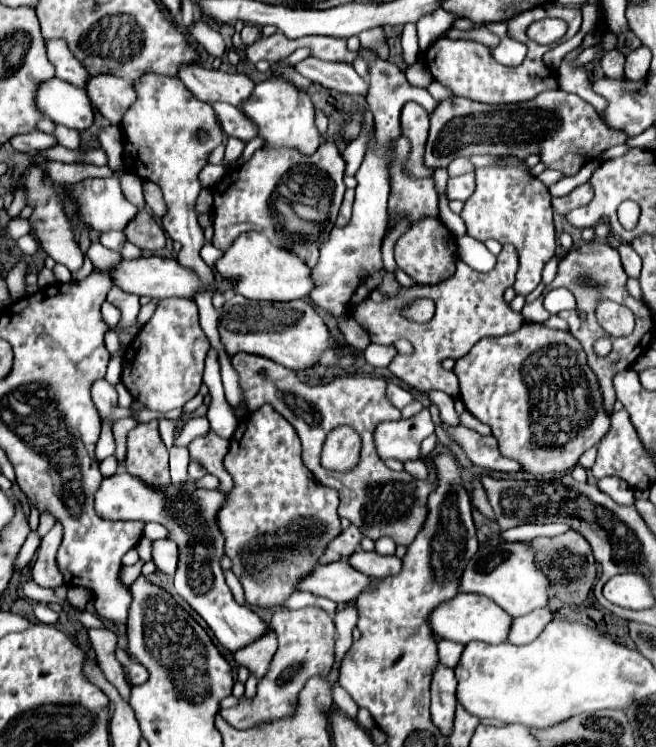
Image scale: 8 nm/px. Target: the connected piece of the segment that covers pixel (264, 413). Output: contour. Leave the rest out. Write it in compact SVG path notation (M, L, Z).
M261 407L239 423L223 465L235 479L229 499L225 499L225 507L219 511L219 527L225 535L225 555L233 561L231 571L241 581L249 605L277 607L293 593L293 583L317 565L329 539L341 533L337 491L315 481L301 461L301 441L297 431L277 411L273 411L273 407Z

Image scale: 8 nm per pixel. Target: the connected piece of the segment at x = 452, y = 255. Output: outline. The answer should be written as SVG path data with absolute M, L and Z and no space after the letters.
M426 217L418 221L395 243L393 253L397 267L405 271L411 279L417 279L415 283L439 283L451 277L455 271L455 259L457 259L455 237L443 227L439 217Z

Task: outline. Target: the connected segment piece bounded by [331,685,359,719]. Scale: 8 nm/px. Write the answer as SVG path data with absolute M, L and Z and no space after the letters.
M333 685L333 703L335 703L335 707L341 711L341 713L345 713L347 717L351 717L351 719L355 719L355 715L357 715L357 705L355 705L355 701L339 687L339 685Z

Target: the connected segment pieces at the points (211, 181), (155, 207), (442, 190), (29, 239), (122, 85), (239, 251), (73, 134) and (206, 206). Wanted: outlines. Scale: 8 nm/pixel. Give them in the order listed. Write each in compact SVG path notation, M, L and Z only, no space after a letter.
M206 165L199 174L199 180L204 188L212 187L225 176L227 171L222 165Z
M145 181L143 183L143 191L145 191L145 203L147 207L153 211L155 217L163 217L167 213L167 205L165 205L165 199L163 199L163 193L159 189L159 185L151 183L151 181Z
M435 169L433 181L435 181L435 189L437 189L439 195L445 195L447 193L447 179L449 179L447 169Z
M29 233L29 235L25 235L25 237L21 237L21 239L17 241L17 249L19 249L23 255L33 255L39 247L37 247L37 241L33 239L33 235Z
M95 75L87 79L85 85L87 97L91 105L111 121L111 125L119 125L121 115L129 109L135 99L133 83L113 77L113 75Z
M257 231L239 235L233 245L223 251L223 257L217 259L215 269L221 273L223 279L233 281L233 291L243 295L245 299L293 301L309 295L309 291L313 289L313 281L309 279L309 267L305 267L305 263L301 263L297 255L273 247L269 239Z
M57 125L57 131L53 135L55 135L57 143L67 147L67 149L77 149L79 147L79 131L75 131L75 129L67 129L63 125Z
M203 189L203 191L199 193L197 201L195 201L195 213L197 213L197 215L203 215L203 213L207 213L211 207L213 207L213 195L211 195L209 189Z

